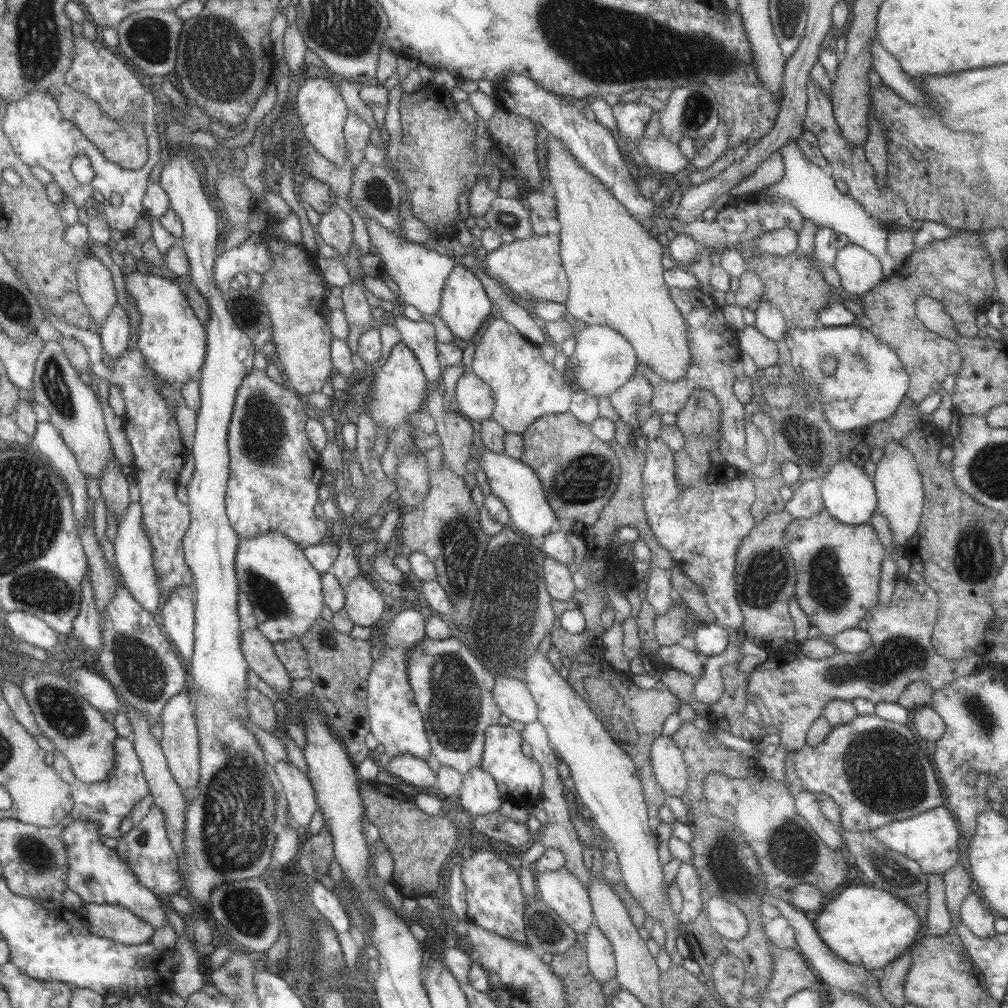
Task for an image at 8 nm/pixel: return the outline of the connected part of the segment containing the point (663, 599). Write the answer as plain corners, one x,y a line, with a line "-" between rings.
653,566
648,574
645,600
647,600
651,611
656,616
665,614
671,608
671,604
673,604
674,594
669,578
670,571
655,566

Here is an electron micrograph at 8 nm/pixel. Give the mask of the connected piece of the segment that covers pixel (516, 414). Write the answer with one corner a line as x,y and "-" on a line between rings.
503,317
491,318
486,321
479,337
474,338
474,357
471,363
471,372
487,383
493,396
494,407
491,419
498,422
506,431
522,434
530,423
539,416
559,414
568,411
574,386
551,363
541,357
539,346
527,340
517,329

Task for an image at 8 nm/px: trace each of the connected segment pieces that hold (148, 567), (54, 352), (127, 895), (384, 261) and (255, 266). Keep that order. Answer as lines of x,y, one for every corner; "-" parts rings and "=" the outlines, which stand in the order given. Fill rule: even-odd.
130,502
118,520
115,539
112,543
115,556
116,575
123,582
125,589
129,591
144,610
154,614
159,606
159,588
157,588
158,576
154,569
154,556
149,539
141,527
142,512
138,502
=
49,341
36,364
32,401
49,413
49,421
60,430
66,445
75,453
80,469
98,482
112,458
112,448
96,394
94,385
71,364
58,341
=
88,820
72,822
64,830
64,839
70,854
68,888
74,890
86,903
117,904
130,909
135,916
154,929
168,924
167,914
158,897
150,889
139,884
125,860
118,857
112,847
102,843
98,835
98,823
=
362,216
369,241
374,245
375,251
381,261
378,268
378,276
389,276
399,289
399,298
405,305
414,306
422,315
436,314
442,288
446,278
449,276
455,262
443,254
434,251
428,245
417,245
408,242
404,238
394,236
386,228
383,228
376,220
=
250,234
235,248
229,248
216,256
214,261
214,283
225,292
229,282
238,273
255,272
263,275
271,267
271,254
266,242
256,234

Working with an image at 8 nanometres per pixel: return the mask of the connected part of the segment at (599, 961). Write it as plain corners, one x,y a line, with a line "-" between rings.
596,924
584,933
586,942
586,963
592,977
600,984
616,975
615,957
611,943
603,936

